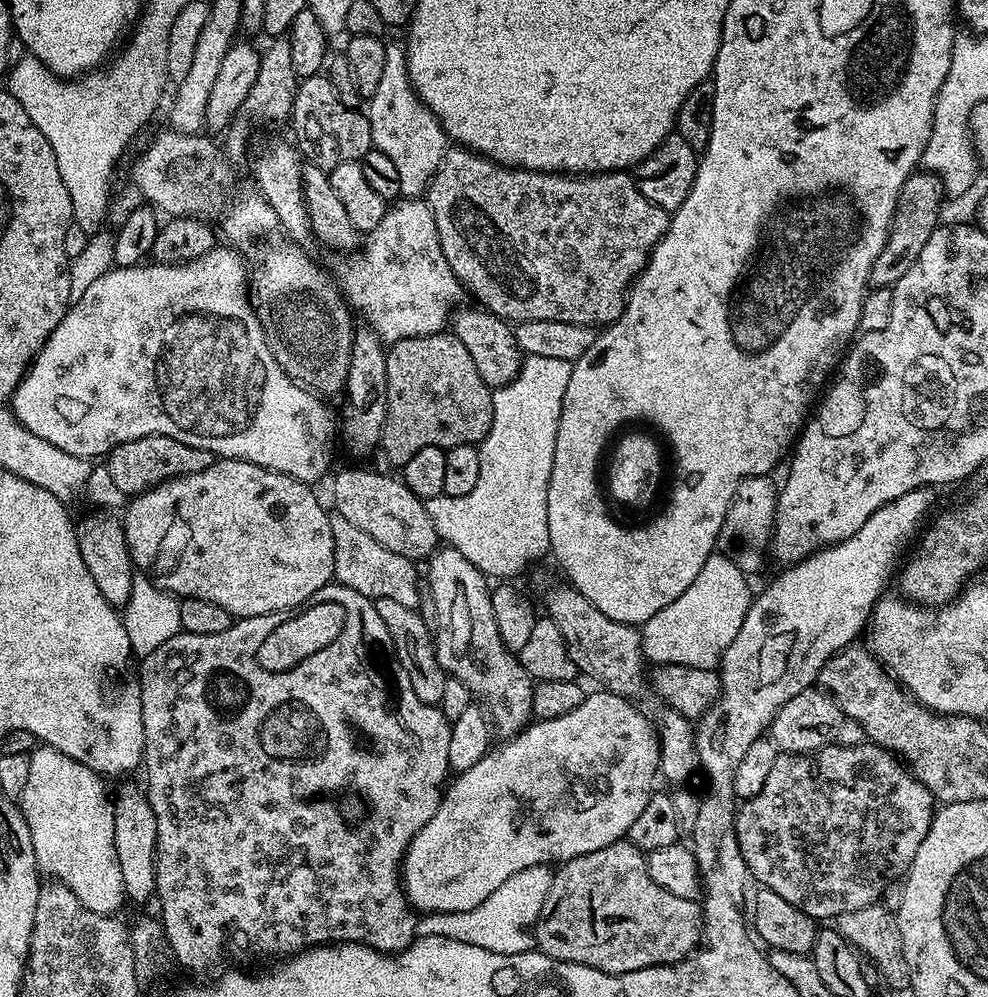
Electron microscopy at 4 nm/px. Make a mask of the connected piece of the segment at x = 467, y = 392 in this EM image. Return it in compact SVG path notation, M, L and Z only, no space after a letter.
M451 331L436 332L432 336L411 336L405 340L398 340L391 345L386 352L386 402L388 403L388 416L384 420L384 429L380 435L379 451L384 452L384 456L390 463L396 466L402 466L418 454L418 450L426 450L426 446L438 446L445 450L454 446L466 446L467 444L479 445L481 440L486 438L486 434L492 425L492 393L493 389L478 378L478 370L474 366L474 361L470 359L470 353L467 352L466 346Z

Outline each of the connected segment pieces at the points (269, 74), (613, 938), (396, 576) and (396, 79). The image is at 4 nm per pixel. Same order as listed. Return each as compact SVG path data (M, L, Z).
M277 37L266 50L263 49L259 62L258 77L250 88L249 94L236 113L232 125L227 129L224 141L224 152L229 159L243 156L252 128L256 124L287 121L292 112L293 98L296 93L298 77L293 69L290 55L290 44L287 37Z
M625 838L610 846L602 846L602 850L565 860L555 869L546 902L542 902L542 910L536 919L534 944L552 960L574 962L617 976L685 960L700 947L703 935L701 905L696 900L678 898L678 894L662 890L662 886L650 878L645 853Z
M332 514L328 521L334 536L332 575L335 583L358 590L358 594L367 596L373 602L378 598L390 598L393 602L402 602L402 606L418 608L422 584L416 581L417 565L413 561L394 554L394 550L386 550L386 546L374 542L366 530L358 530L358 526L346 522L346 518Z
M385 43L386 66L378 81L378 90L366 100L366 115L370 122L372 146L377 148L398 169L400 196L420 198L428 191L428 183L450 147L448 135L440 120L420 101L408 77L408 57L403 43Z

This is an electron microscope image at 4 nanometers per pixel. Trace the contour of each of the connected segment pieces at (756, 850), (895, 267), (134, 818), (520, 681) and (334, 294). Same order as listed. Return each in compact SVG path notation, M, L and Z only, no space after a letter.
M829 742L817 752L777 755L762 790L739 805L736 837L751 879L774 890L817 922L881 903L884 891L914 862L918 846L932 825L934 801L897 757L871 742L844 746Z
M917 170L908 177L900 191L900 201L896 203L896 213L892 219L892 228L888 232L888 241L882 254L874 262L870 270L869 285L872 288L886 288L894 286L914 262L918 262L918 254L922 254L922 246L930 239L930 234L941 223L940 203L946 200L943 184L931 172Z
M132 784L114 792L114 850L118 850L118 867L122 869L125 897L136 904L150 901L156 894L156 838L158 826L147 795Z
M447 546L437 547L427 557L427 564L426 588L434 596L437 611L434 623L436 661L444 667L445 673L450 674L451 679L462 682L479 701L491 727L497 733L501 732L501 737L511 738L517 732L524 731L533 719L534 681L499 636L491 606L489 577L478 571L469 560L462 558L458 550Z
M287 239L272 240L256 252L256 265L250 268L250 299L256 317L266 334L268 353L285 376L305 390L311 390L321 398L339 397L350 370L352 353L353 313L335 283L332 284L312 265L304 254L305 249Z

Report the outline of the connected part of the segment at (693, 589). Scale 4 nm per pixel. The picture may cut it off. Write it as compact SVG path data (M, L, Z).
M713 554L706 558L689 588L640 628L645 661L652 666L677 664L715 669L730 642L734 642L734 634L742 630L742 622L753 602L754 592L748 589L748 580L745 572L738 570L728 556Z

